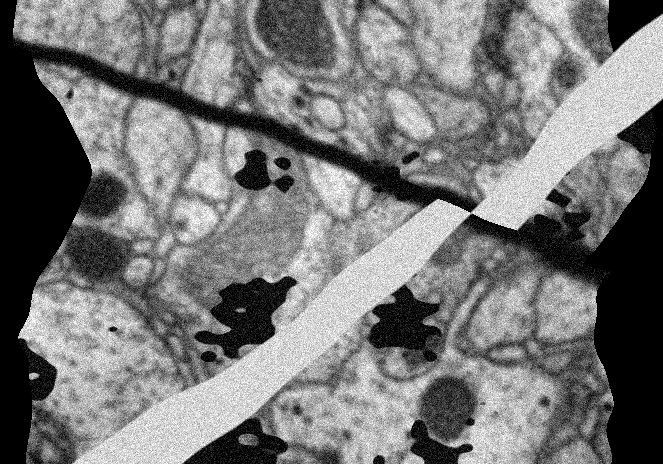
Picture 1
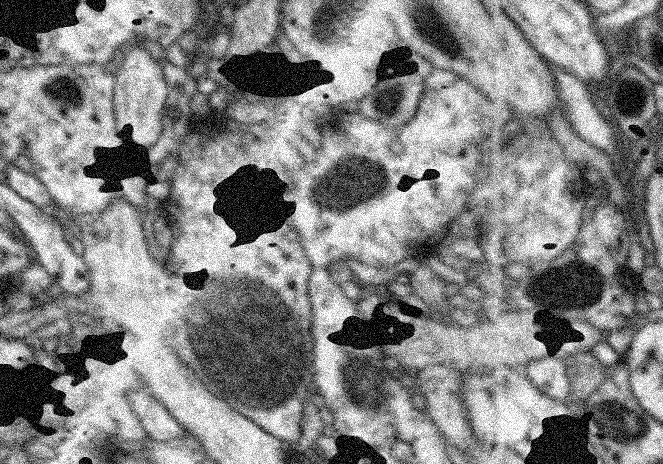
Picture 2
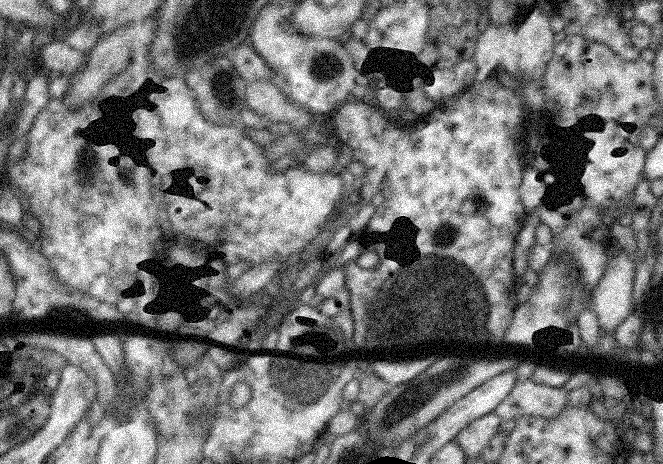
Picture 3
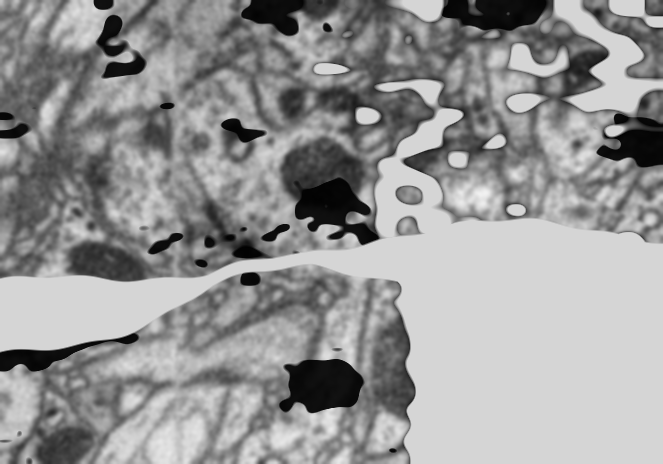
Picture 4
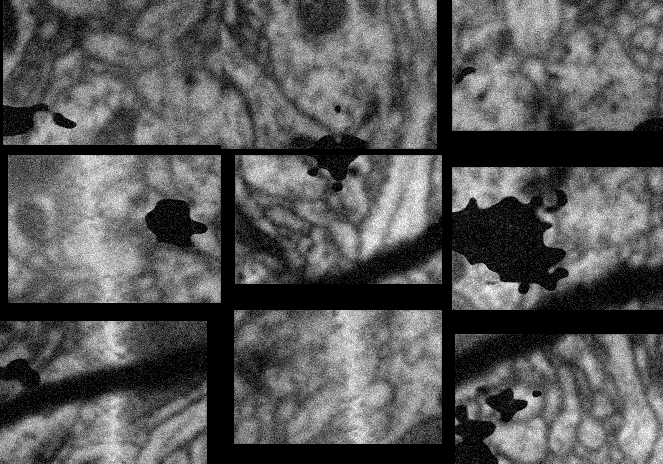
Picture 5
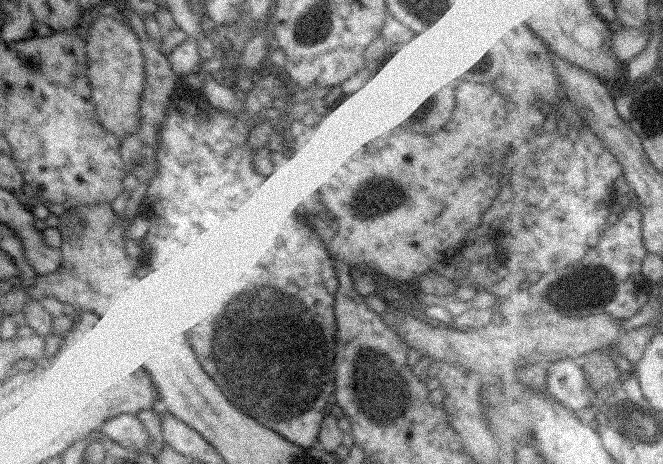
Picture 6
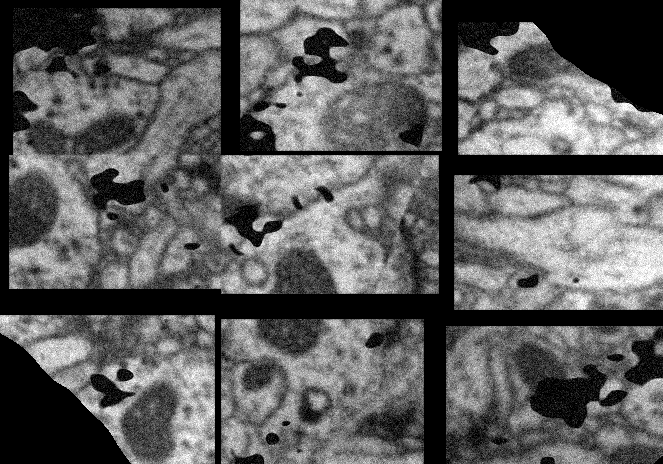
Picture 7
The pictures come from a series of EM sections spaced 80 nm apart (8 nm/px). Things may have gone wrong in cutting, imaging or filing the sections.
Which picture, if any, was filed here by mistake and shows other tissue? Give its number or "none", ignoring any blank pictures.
1

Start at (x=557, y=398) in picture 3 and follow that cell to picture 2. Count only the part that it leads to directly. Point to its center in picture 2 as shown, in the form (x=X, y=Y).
(x=179, y=455)

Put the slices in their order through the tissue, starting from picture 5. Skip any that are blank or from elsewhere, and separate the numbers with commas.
5, 3, 6, 2, 4, 7

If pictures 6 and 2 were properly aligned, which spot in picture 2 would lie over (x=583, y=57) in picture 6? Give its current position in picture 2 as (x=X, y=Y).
(x=559, y=42)

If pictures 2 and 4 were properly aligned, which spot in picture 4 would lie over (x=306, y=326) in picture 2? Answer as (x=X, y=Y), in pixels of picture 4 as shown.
(x=367, y=339)

